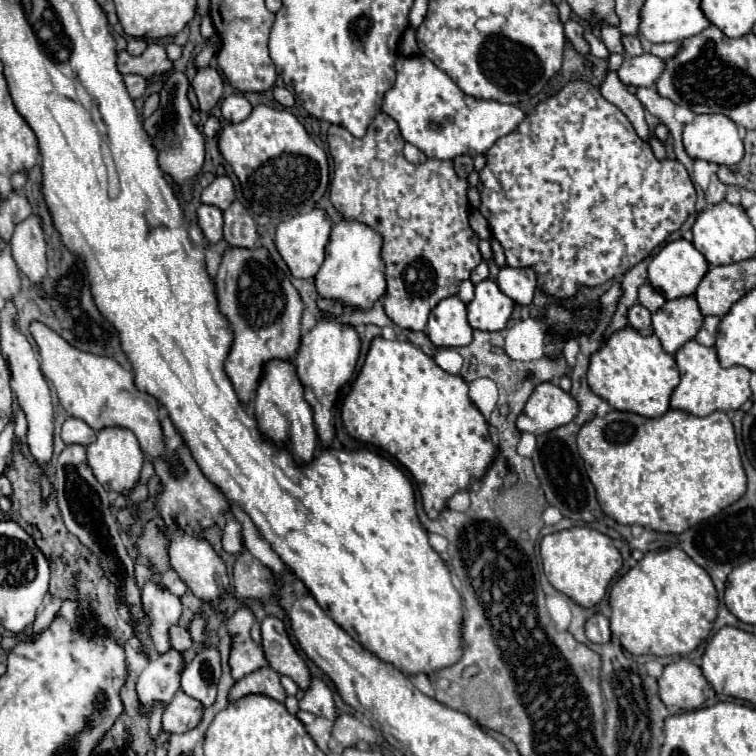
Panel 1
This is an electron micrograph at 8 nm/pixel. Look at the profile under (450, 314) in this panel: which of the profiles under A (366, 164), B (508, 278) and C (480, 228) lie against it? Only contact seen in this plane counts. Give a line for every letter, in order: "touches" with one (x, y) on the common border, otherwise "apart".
A: touches (435, 306)
B: apart
C: apart

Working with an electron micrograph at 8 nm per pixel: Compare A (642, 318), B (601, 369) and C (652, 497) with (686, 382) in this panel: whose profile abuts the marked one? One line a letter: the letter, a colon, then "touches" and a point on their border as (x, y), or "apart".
A: apart
B: touches (678, 382)
C: touches (699, 416)

